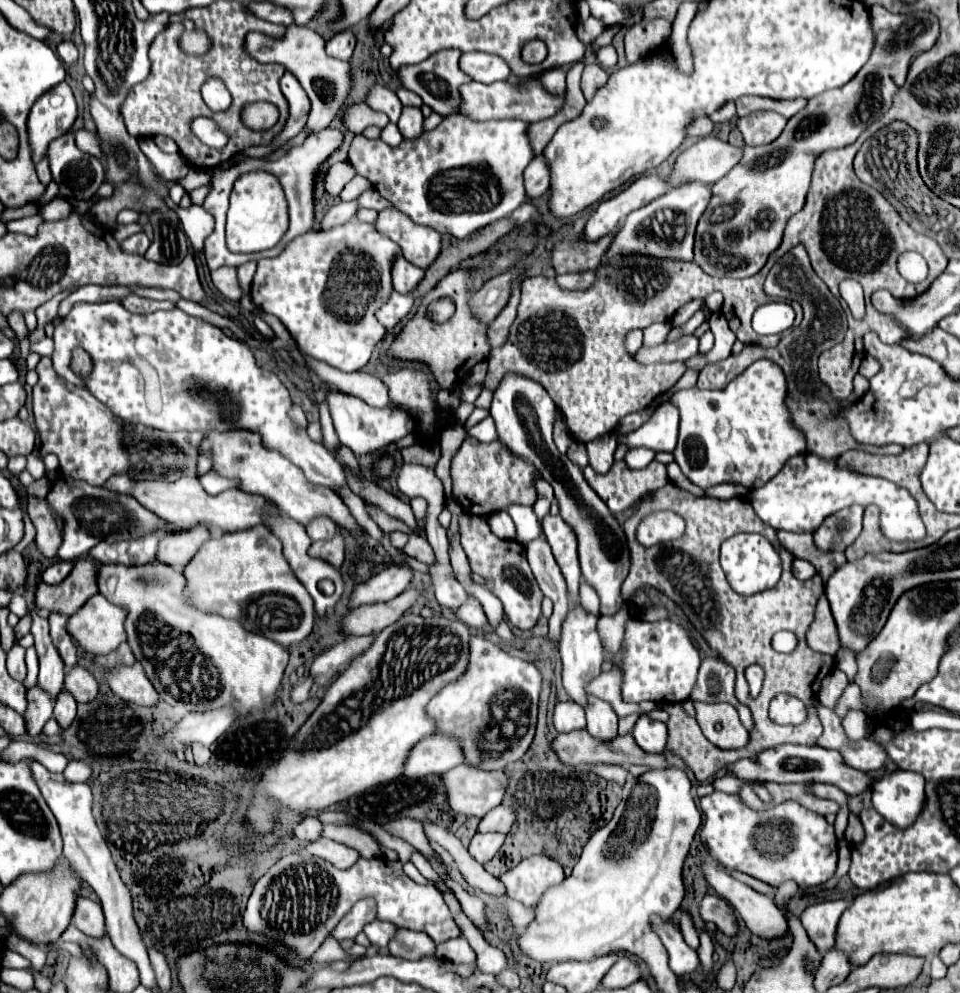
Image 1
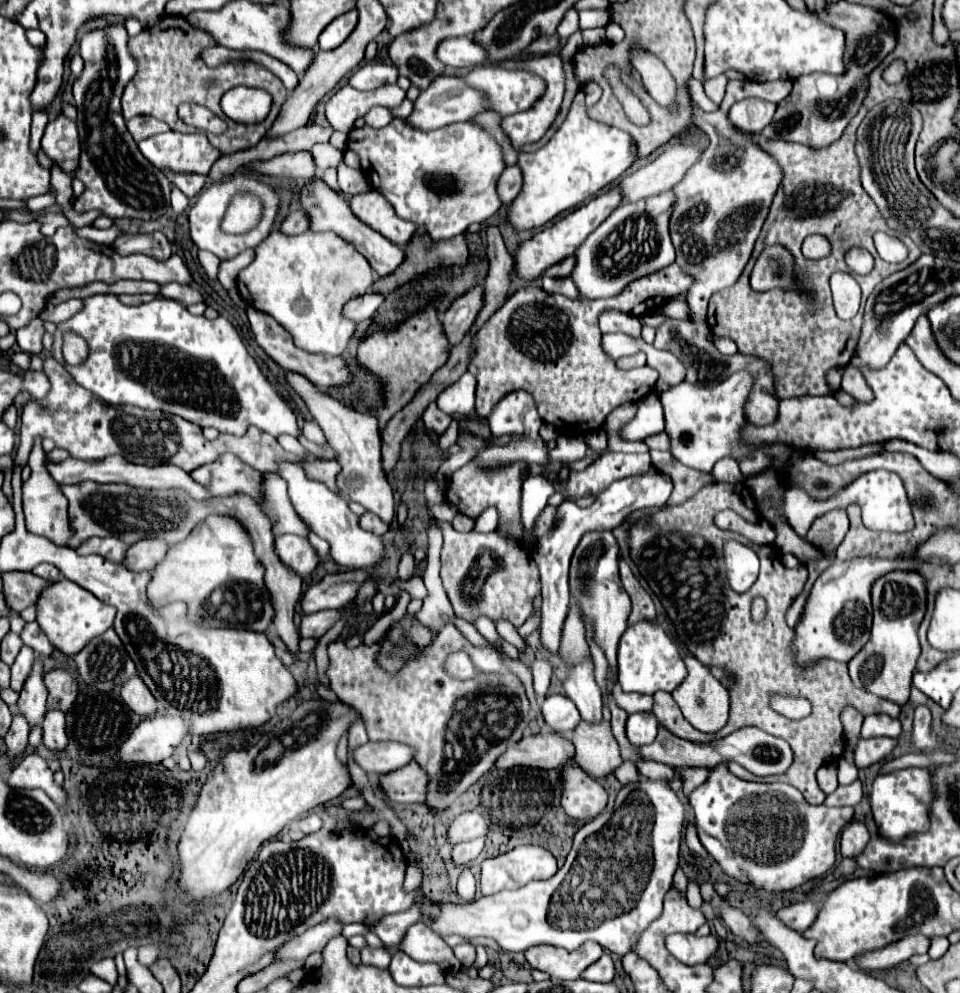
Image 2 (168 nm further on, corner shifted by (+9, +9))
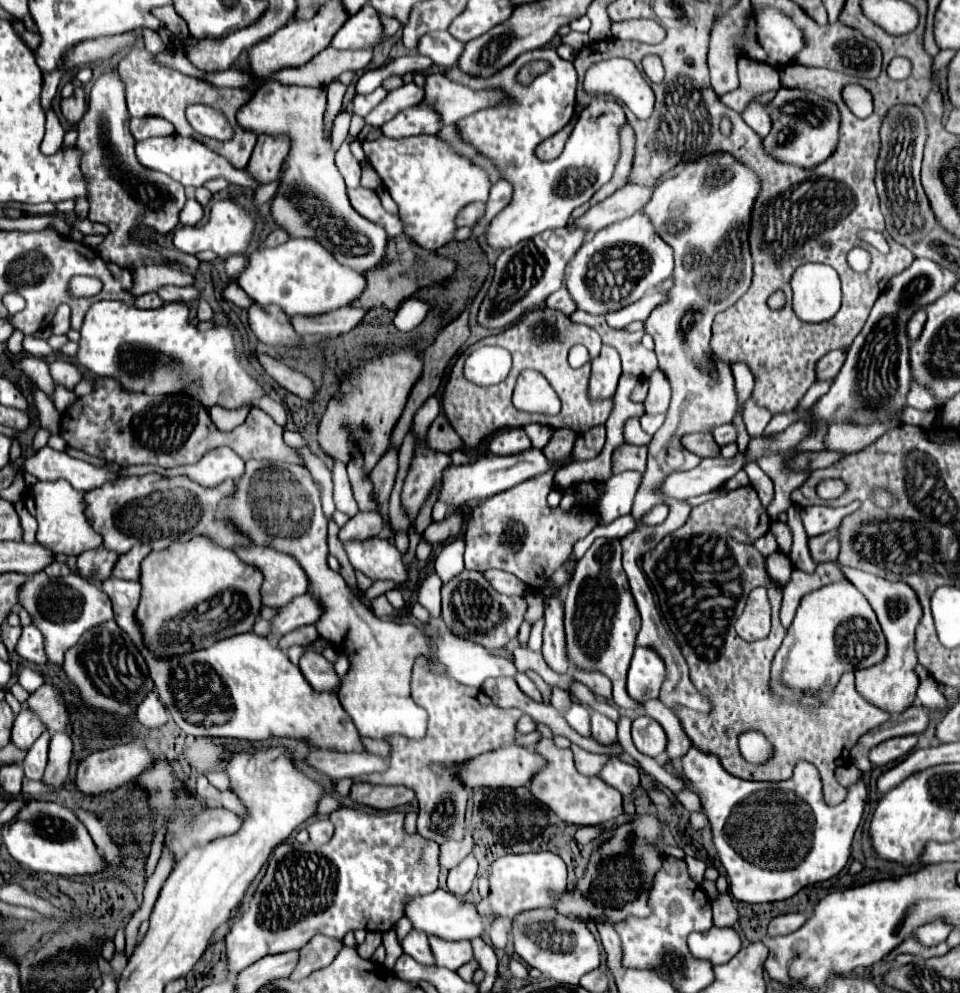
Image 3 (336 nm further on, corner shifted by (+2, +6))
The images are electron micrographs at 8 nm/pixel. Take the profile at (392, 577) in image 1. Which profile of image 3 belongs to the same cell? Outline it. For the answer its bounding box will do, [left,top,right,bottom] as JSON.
[270,591,322,639]

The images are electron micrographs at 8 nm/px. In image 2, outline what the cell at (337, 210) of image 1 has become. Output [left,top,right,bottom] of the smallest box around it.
[279,210,309,236]

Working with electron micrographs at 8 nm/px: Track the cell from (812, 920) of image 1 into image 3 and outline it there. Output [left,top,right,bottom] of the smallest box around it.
[768,913,806,935]

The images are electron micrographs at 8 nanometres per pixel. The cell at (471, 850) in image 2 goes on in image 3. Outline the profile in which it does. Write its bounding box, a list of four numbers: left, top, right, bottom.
[448,853,478,897]

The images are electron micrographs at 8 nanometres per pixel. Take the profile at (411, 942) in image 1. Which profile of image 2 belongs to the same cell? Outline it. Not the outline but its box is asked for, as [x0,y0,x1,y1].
[401,922,461,972]

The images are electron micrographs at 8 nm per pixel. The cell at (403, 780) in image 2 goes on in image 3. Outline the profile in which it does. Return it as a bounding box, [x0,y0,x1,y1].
[350,781,416,809]

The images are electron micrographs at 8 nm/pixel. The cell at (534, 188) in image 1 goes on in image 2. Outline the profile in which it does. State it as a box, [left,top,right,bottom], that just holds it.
[499,166,523,204]

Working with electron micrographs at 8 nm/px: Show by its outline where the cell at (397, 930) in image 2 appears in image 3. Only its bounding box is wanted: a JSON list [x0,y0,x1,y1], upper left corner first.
[402,929,434,965]

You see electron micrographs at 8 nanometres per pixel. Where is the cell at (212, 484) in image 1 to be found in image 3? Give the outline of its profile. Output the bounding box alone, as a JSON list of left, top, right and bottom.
[122,447,244,487]

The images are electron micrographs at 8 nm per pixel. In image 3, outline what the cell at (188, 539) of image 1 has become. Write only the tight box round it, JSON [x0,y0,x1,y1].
[114,545,150,581]

